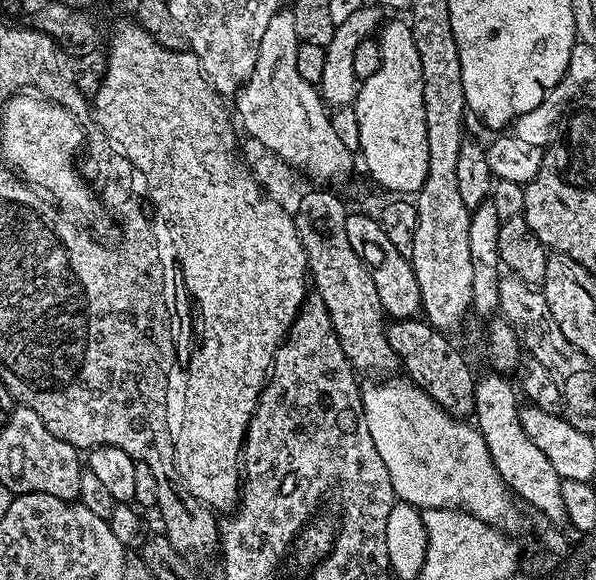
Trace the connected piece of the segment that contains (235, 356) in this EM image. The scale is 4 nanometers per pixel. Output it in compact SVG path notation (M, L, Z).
M130 21L126 23L114 36L110 39L110 52L106 55L106 72L102 75L102 84L98 87L98 92L94 95L94 117L92 117L93 122L97 124L100 129L104 131L106 137L111 143L117 145L120 150L130 159L131 168L140 176L142 174L142 179L146 182L146 191L150 194L150 199L154 202L154 207L156 210L162 214L162 219L166 223L170 223L170 239L174 242L174 251L178 254L178 263L182 266L182 277L180 275L181 282L186 282L186 287L190 290L190 295L194 298L194 303L198 306L198 348L194 351L194 356L190 359L190 371L188 367L188 374L184 379L184 386L186 389L186 404L184 405L184 421L182 422L182 428L178 434L177 439L174 441L174 465L178 468L178 475L182 479L182 486L186 488L189 498L199 499L203 505L213 509L215 512L221 513L221 511L229 512L231 508L237 504L238 496L240 494L240 460L242 458L242 445L246 442L246 426L250 423L250 418L254 416L254 410L258 404L258 399L262 395L262 386L266 383L266 377L270 369L270 364L274 357L274 352L278 350L279 343L286 338L286 332L290 330L290 326L294 323L294 318L298 316L298 310L302 307L302 303L306 300L308 294L308 264L306 262L306 250L304 245L300 241L298 236L298 231L294 227L293 218L280 207L276 201L269 199L263 194L262 187L254 180L253 174L246 167L246 163L242 158L239 147L240 139L239 136L234 136L234 127L230 124L230 119L226 116L226 111L222 108L223 100L220 98L217 91L215 91L214 86L210 84L210 80L206 78L202 73L202 66L200 61L196 56L194 56L193 51L189 49L181 50L170 50L164 45L160 44L150 36L144 28L140 27L137 22Z

